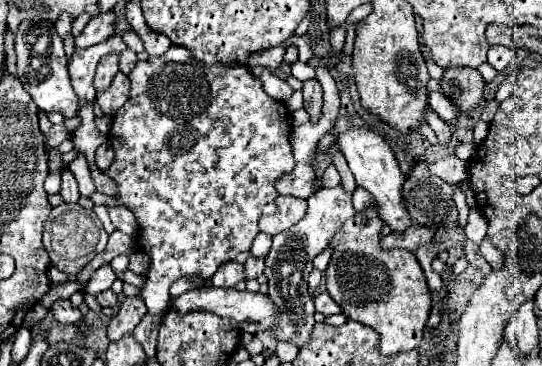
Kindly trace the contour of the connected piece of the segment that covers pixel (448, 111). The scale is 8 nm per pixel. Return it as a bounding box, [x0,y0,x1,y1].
[429,91,457,125]

